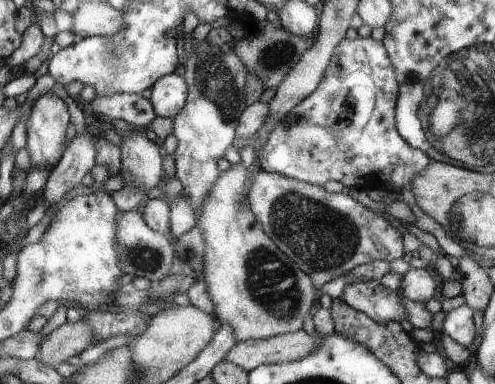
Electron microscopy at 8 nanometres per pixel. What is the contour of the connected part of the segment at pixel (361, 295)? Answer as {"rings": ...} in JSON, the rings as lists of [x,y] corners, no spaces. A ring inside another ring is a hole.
{"rings":[[[380,281],[350,282],[340,296],[346,304],[363,312],[378,324],[404,321],[406,308],[396,290],[384,287]]]}

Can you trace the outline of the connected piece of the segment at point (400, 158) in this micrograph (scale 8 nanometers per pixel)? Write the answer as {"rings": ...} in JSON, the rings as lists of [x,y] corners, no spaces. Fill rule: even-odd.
{"rings":[[[372,37],[342,39],[318,88],[272,129],[258,162],[269,173],[323,186],[334,180],[350,188],[406,188],[433,160],[399,133],[399,81],[387,47]]]}

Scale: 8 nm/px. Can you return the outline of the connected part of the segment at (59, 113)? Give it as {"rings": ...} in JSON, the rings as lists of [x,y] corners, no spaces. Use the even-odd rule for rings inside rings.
{"rings":[[[50,90],[40,95],[32,105],[26,123],[27,147],[31,166],[53,168],[60,162],[66,144],[66,128],[70,124],[68,106]]]}

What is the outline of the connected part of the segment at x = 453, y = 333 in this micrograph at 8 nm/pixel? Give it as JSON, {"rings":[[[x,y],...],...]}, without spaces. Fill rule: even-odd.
{"rings":[[[466,304],[448,312],[442,324],[442,332],[464,348],[473,346],[476,338],[473,313],[470,306]]]}

